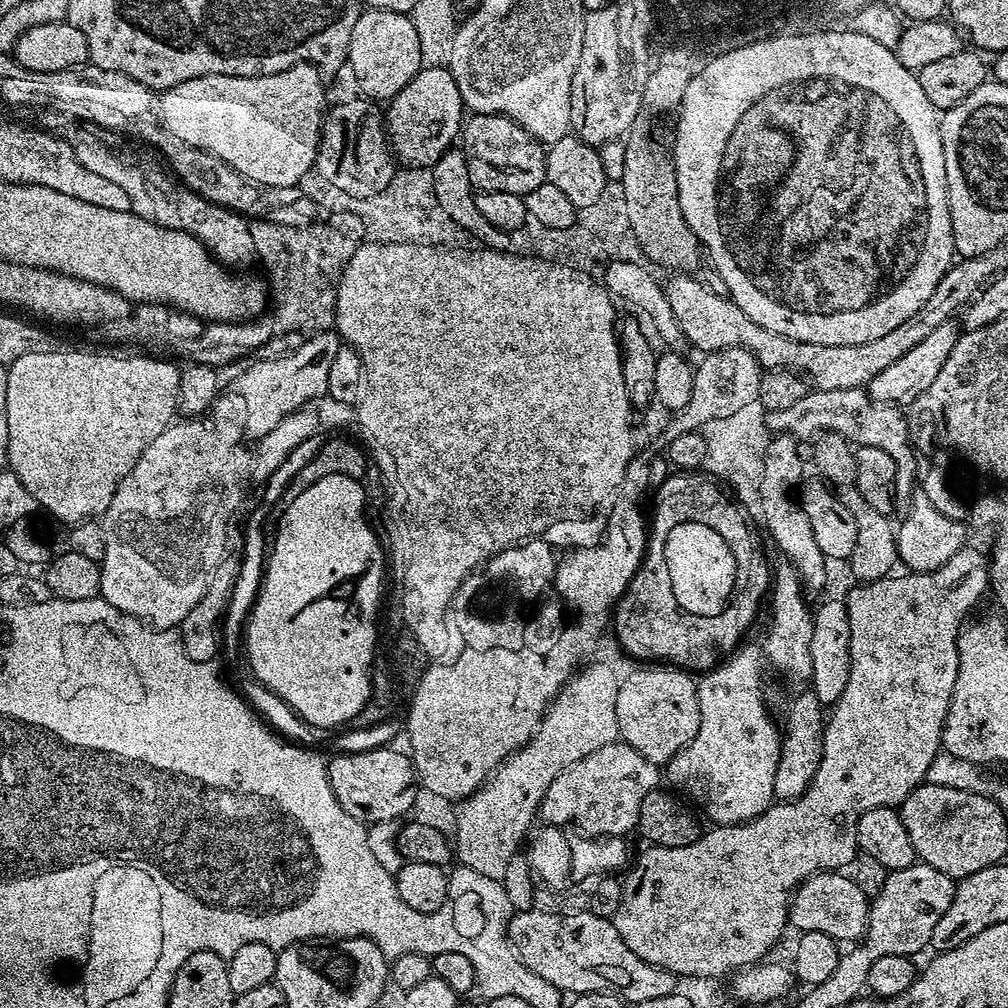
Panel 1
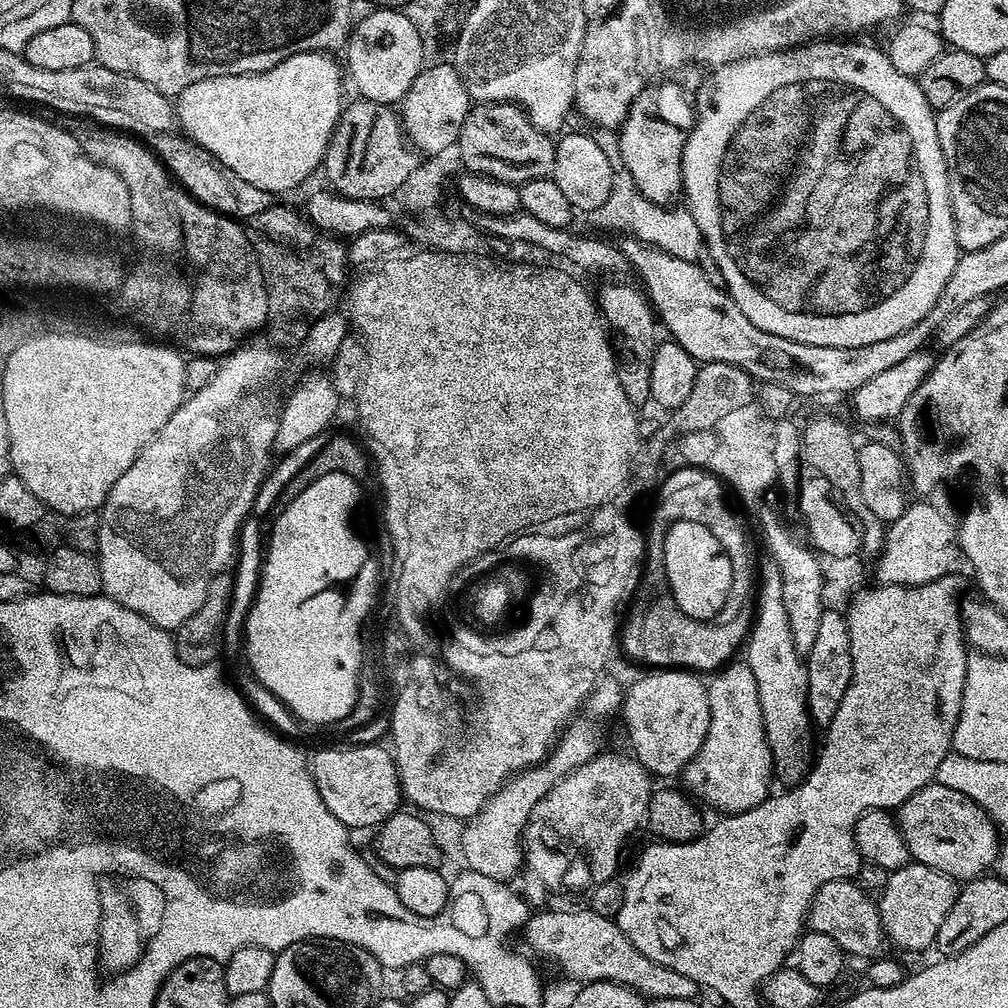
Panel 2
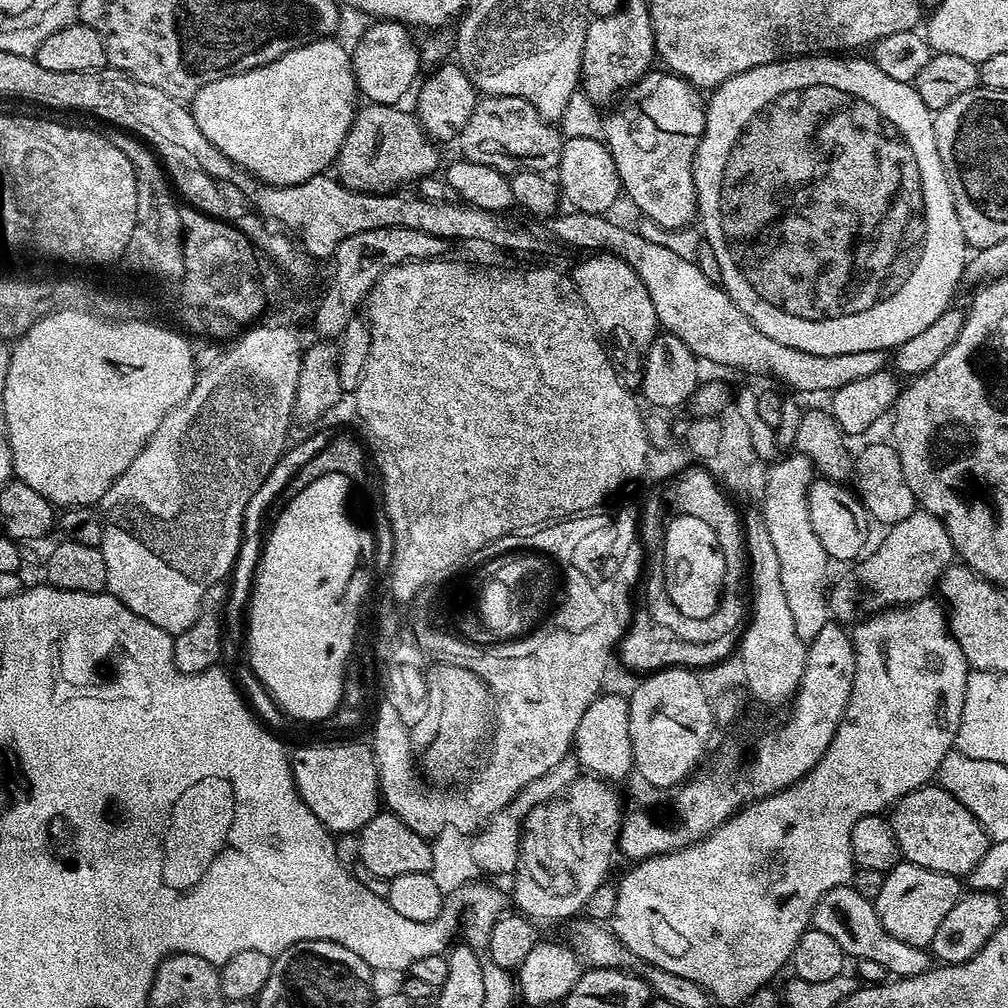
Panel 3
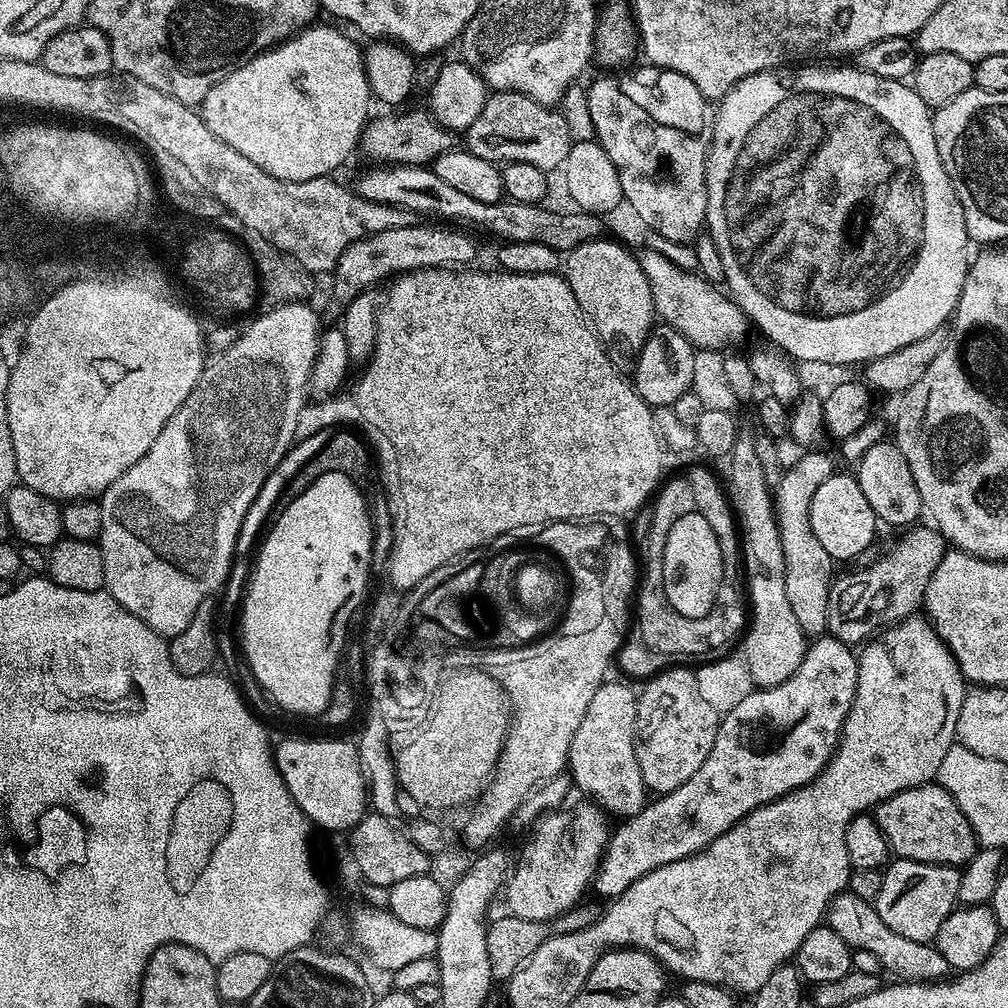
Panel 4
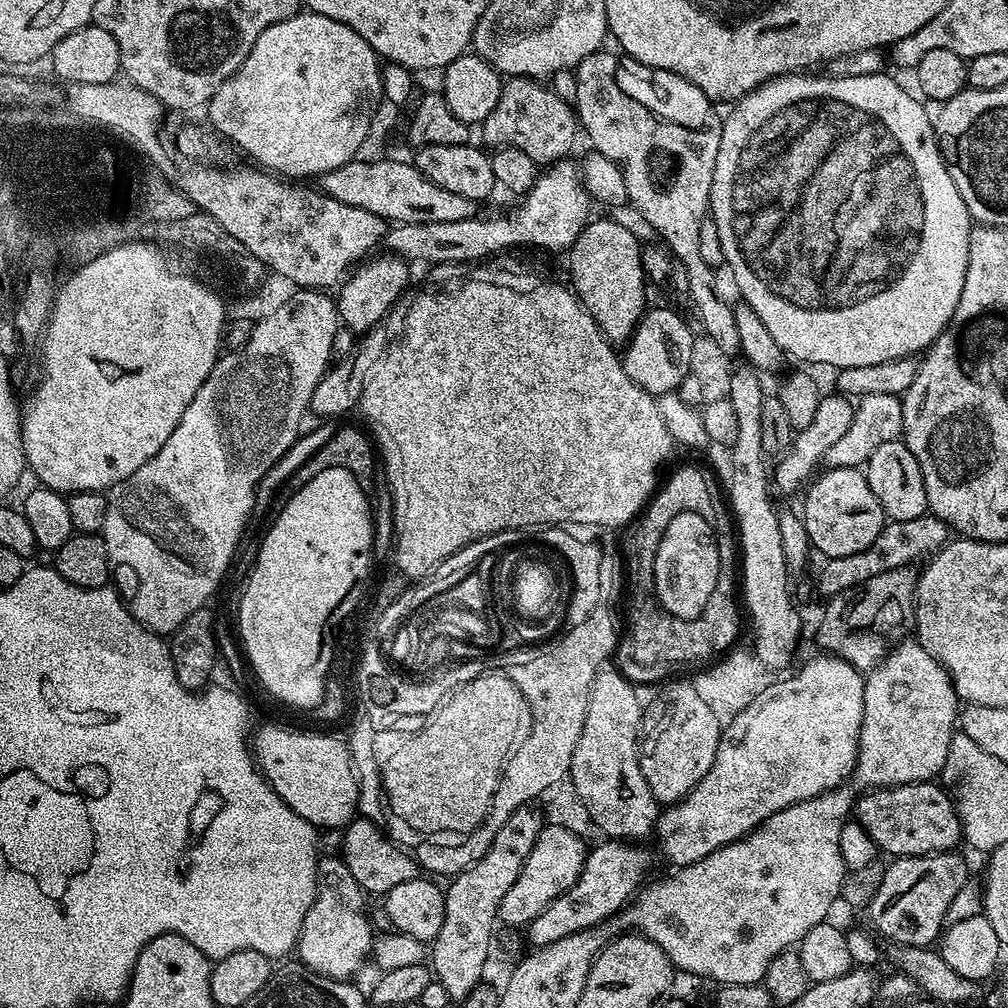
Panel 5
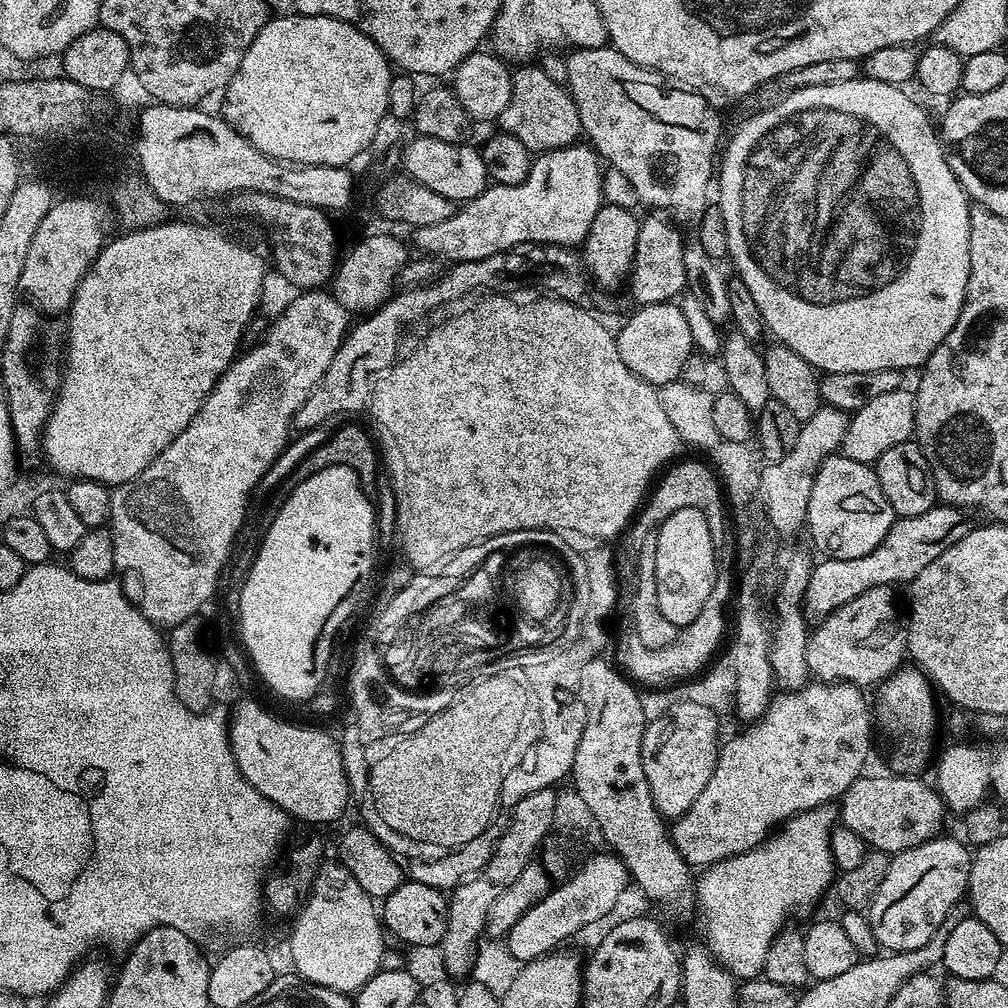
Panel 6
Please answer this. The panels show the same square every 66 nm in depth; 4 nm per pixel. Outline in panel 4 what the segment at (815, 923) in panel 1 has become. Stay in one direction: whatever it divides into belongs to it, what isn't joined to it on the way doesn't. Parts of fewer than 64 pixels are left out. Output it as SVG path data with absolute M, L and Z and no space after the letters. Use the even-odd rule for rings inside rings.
M850 891L838 893L828 904L826 913L826 927L834 930L842 942L846 942L849 948L855 950L870 950L874 958L878 958L881 969L889 972L890 977L900 982L910 984L930 984L945 979L950 969L946 958L931 943L910 942L910 938L902 938L902 934L894 934L882 918L878 918L875 907L869 901L858 898Z

